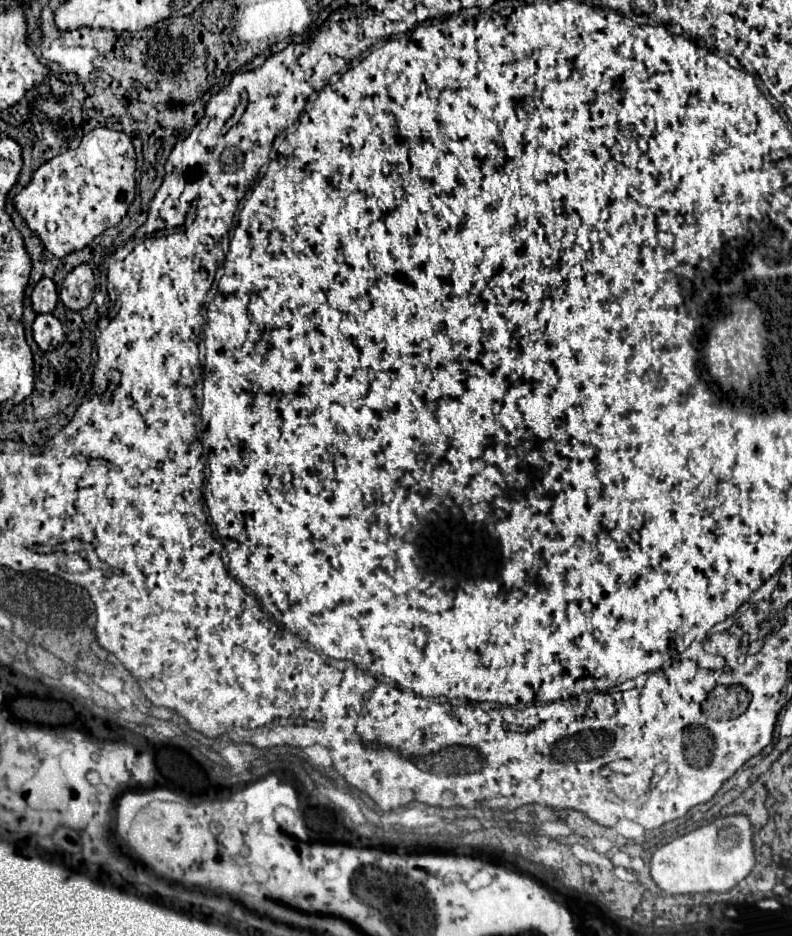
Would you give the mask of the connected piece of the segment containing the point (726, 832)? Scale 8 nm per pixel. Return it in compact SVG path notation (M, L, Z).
M732 814L696 828L664 846L660 846L650 860L650 874L658 888L666 894L708 894L728 892L744 880L756 866L754 828L748 816Z

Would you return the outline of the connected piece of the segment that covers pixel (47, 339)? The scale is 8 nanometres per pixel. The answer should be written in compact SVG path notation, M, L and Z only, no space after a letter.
M38 314L34 326L32 326L32 332L34 332L34 340L36 344L42 348L42 350L54 350L58 346L64 344L66 340L66 334L64 334L64 328L62 328L62 322L58 318L54 318L52 314Z

